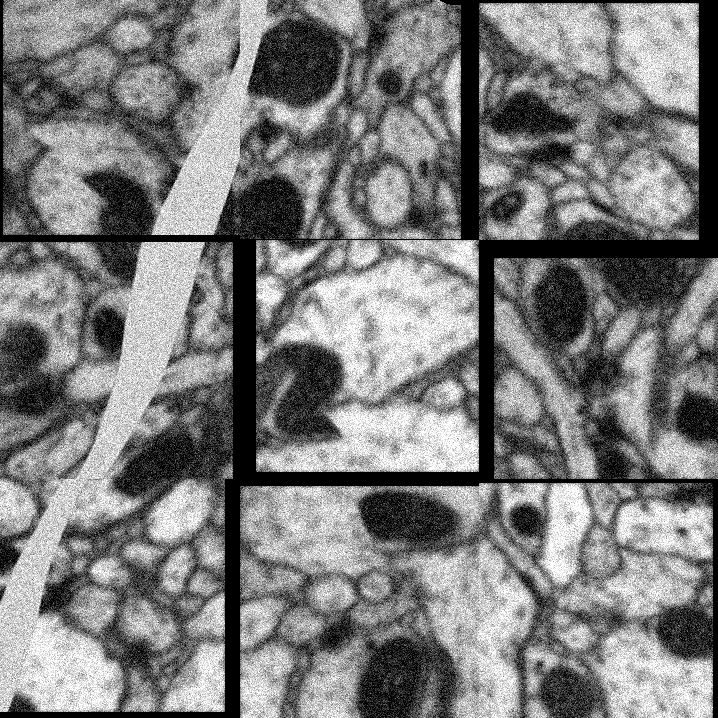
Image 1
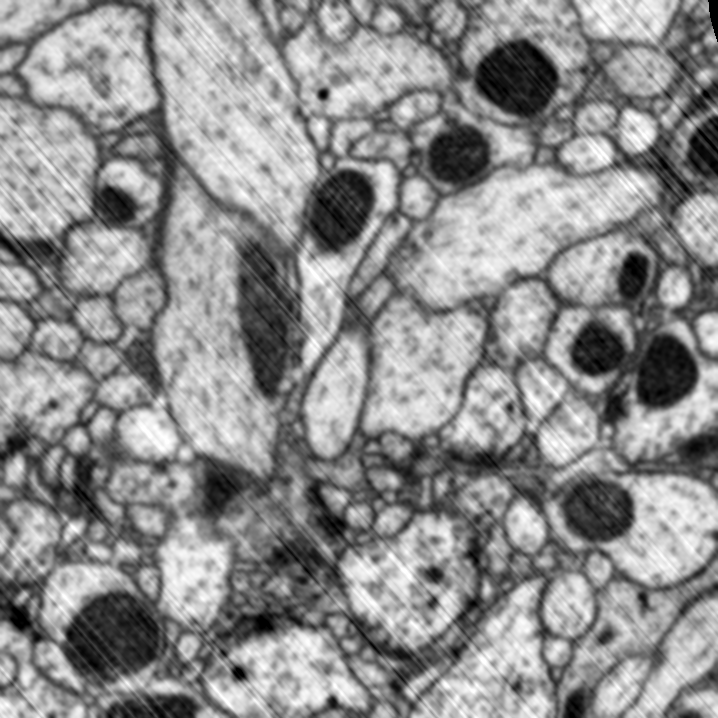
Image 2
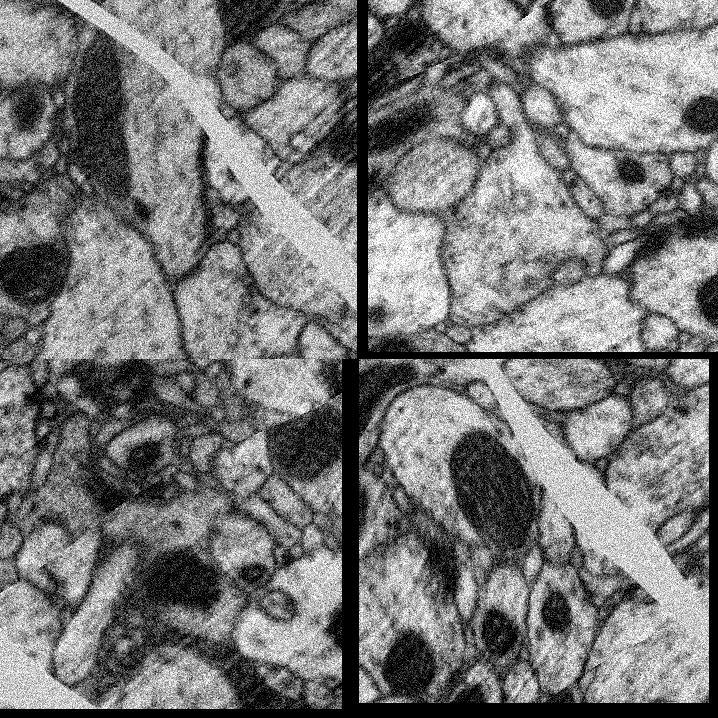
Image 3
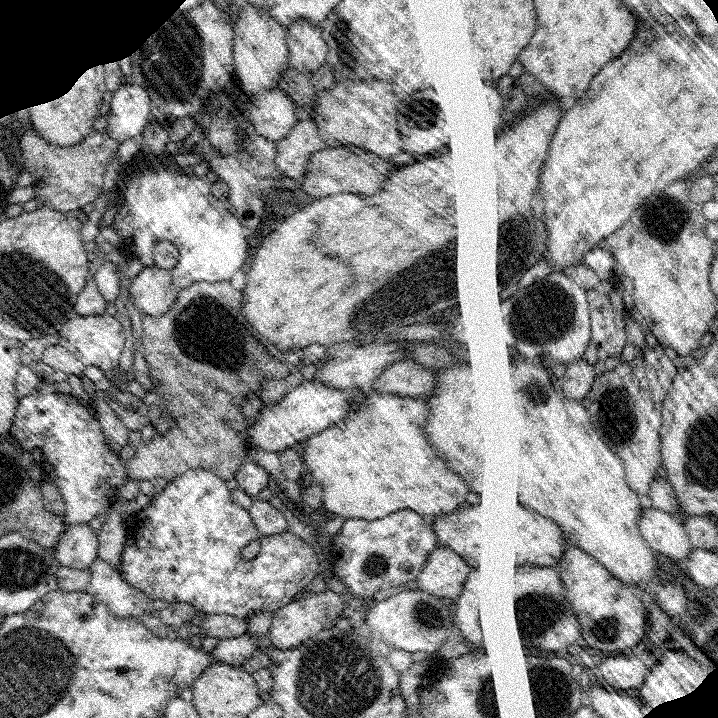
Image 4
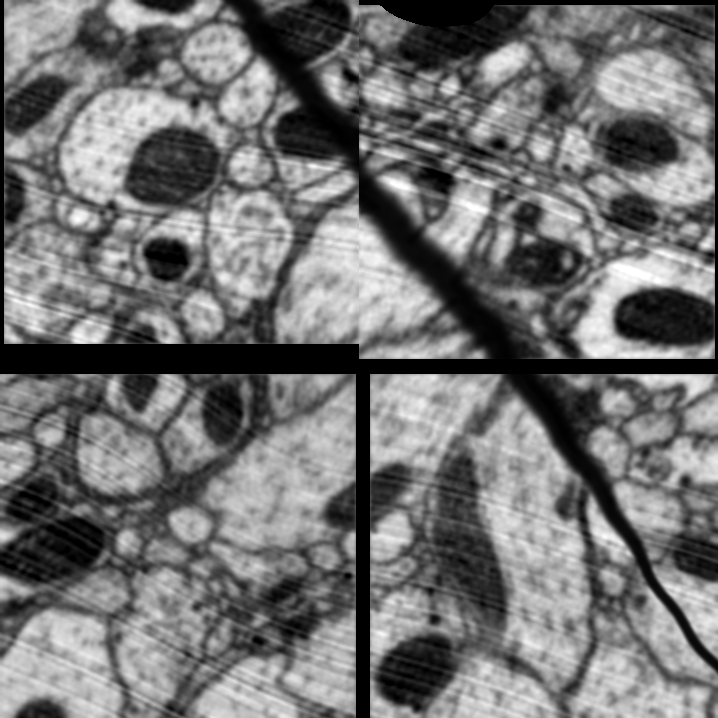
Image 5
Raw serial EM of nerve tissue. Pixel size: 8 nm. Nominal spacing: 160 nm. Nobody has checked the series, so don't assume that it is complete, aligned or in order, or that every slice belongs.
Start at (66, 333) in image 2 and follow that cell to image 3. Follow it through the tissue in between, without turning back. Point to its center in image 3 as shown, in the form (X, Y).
(346, 52)

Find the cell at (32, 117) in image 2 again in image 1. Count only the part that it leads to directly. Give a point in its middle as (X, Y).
(664, 675)

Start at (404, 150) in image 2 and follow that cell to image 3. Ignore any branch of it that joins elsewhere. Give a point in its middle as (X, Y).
(0, 171)

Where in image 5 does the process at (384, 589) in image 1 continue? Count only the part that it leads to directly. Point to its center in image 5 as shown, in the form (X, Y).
(382, 540)

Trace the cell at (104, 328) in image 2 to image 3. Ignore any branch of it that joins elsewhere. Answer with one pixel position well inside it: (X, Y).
(274, 40)

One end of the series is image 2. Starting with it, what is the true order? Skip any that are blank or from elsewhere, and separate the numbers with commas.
2, 4, 3, 5, 1

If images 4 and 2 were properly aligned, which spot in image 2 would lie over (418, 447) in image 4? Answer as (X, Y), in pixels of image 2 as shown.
(410, 338)

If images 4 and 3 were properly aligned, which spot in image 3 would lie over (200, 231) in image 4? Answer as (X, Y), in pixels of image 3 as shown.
(286, 639)

